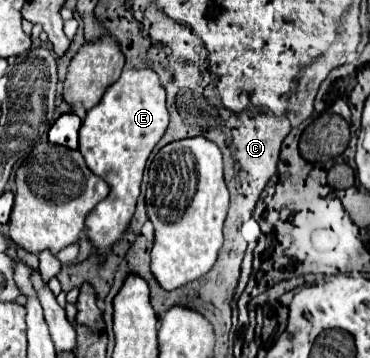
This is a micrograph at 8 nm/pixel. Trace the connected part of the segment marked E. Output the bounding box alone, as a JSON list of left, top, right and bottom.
[78,69,168,263]

